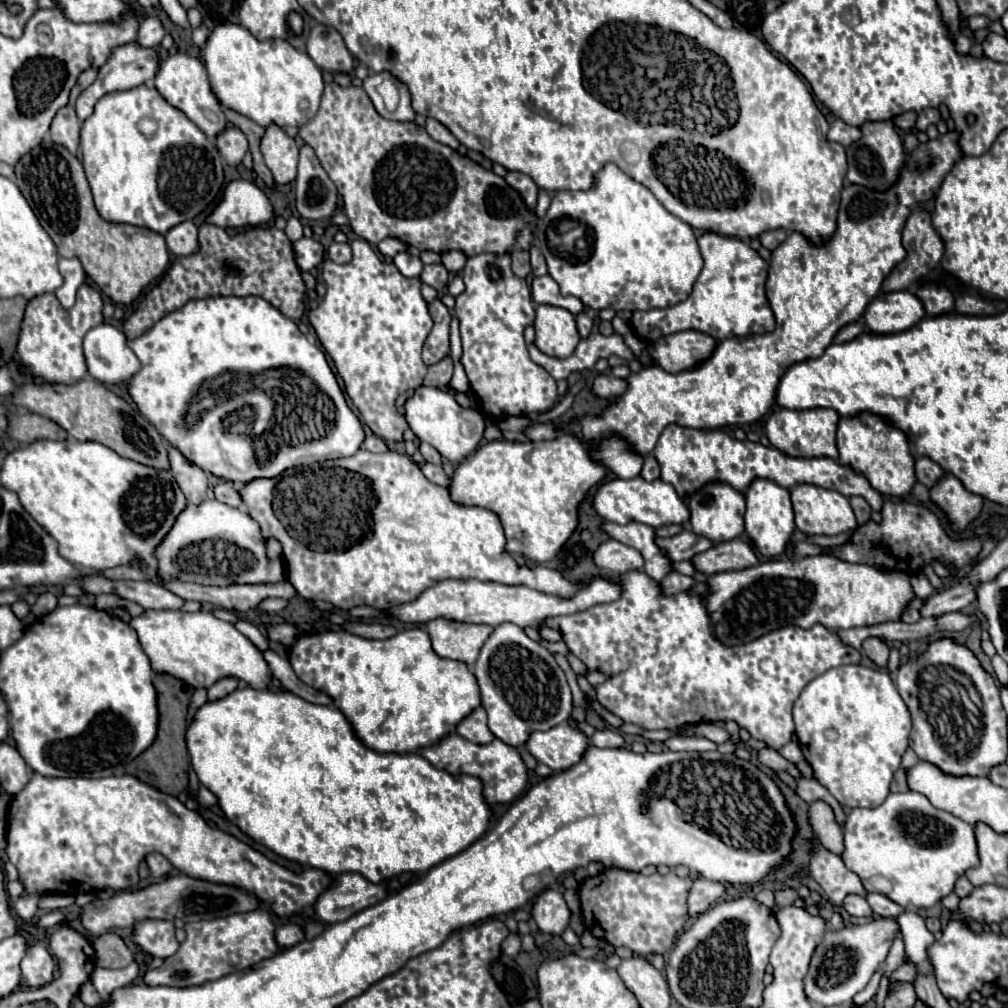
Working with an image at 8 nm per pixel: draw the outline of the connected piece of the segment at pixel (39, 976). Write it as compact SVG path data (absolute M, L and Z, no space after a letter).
M30 945L22 963L20 963L20 967L22 967L24 983L34 987L34 989L44 987L50 981L54 981L56 965L54 965L50 951L42 945Z

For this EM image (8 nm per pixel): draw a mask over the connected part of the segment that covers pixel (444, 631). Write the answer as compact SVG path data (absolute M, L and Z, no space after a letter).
M434 619L426 625L426 631L432 639L436 655L464 661L468 667L474 667L480 647L492 635L490 625L470 625L470 623L452 623L446 619Z

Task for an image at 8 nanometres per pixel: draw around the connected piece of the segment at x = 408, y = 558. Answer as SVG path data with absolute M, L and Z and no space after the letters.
M360 449L348 459L332 459L300 469L288 469L274 479L254 479L240 489L240 495L248 513L260 523L264 539L276 537L282 541L288 581L294 589L306 599L322 599L336 609L350 609L356 605L386 609L390 605L412 601L426 587L444 579L528 585L530 589L560 599L572 599L594 579L594 575L568 579L550 567L518 565L512 553L506 551L502 523L494 511L454 503L448 487L430 483L408 455L396 451L370 453Z

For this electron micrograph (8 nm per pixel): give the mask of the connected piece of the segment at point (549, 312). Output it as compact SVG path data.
M536 305L536 347L550 357L570 357L580 343L576 319L570 311L554 305Z

